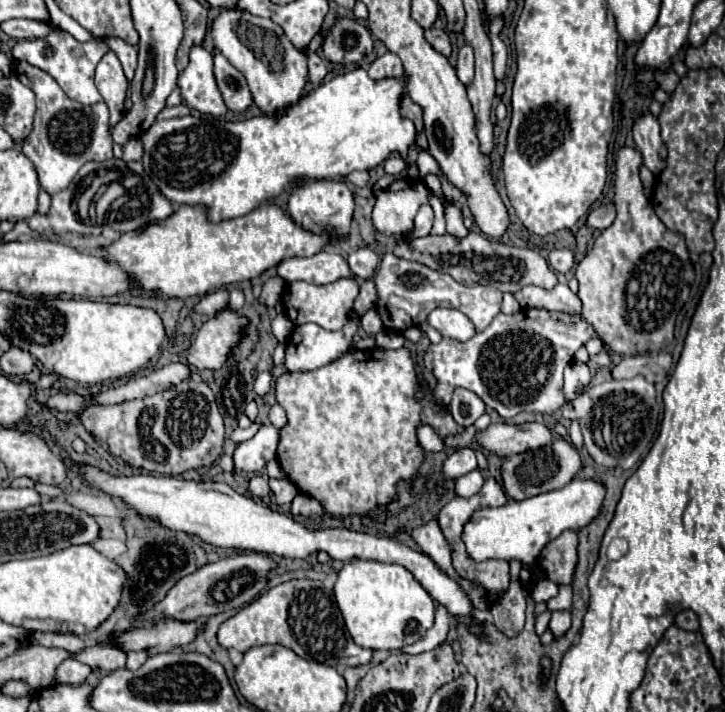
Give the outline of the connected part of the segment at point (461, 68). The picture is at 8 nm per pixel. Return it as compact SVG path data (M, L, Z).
M466 43L460 53L458 53L458 65L456 65L456 75L458 79L468 87L474 79L474 51L472 47Z

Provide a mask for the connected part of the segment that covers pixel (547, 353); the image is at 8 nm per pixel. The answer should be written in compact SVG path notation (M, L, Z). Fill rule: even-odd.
M522 309L514 315L496 315L494 321L480 333L476 333L470 341L458 343L454 339L442 339L438 345L430 345L424 363L438 379L438 385L434 387L436 401L444 407L450 405L452 391L456 387L464 387L480 395L480 399L486 403L486 407L498 411L504 419L514 417L520 411L534 411L542 415L554 413L558 407L564 405L562 391L562 371L574 357L580 345L584 345L590 337L594 337L596 331L580 317L580 315L568 315L548 309Z

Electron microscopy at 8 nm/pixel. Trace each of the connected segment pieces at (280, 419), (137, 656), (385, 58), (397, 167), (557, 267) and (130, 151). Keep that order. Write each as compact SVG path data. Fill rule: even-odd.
M272 405L270 411L268 411L268 421L270 421L276 429L284 427L284 425L286 425L286 411L282 411L280 405Z
M144 649L144 651L130 651L130 653L128 653L128 663L126 663L126 667L130 667L130 669L134 671L134 669L138 669L146 659L148 659L148 651L146 651L146 649Z
M386 53L378 57L368 69L368 77L374 81L386 79L386 77L400 77L400 75L404 75L404 69L402 69L400 59L394 53Z
M390 157L390 159L384 161L386 175L400 175L404 171L404 167L406 167L406 163L404 163L402 157Z
M554 249L554 251L550 251L550 257L548 257L550 267L558 273L568 273L570 267L574 265L572 261L574 261L574 253L568 249Z
M130 137L122 149L124 149L124 155L122 155L124 161L140 161L142 159L142 143L138 137Z

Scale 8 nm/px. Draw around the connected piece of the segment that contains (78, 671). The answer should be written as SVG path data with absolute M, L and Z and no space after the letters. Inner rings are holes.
M66 659L60 667L58 667L58 683L68 683L68 685L78 685L84 683L86 677L92 673L90 665L84 665L76 659Z

